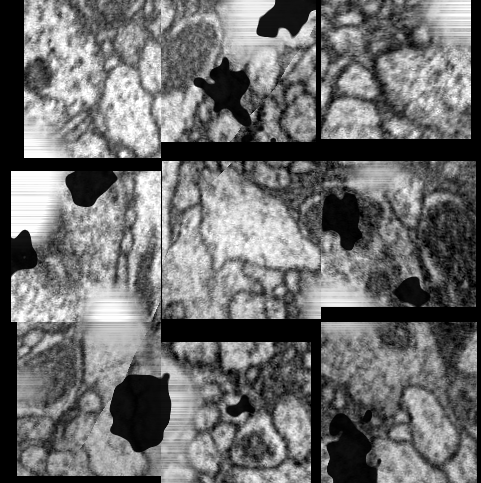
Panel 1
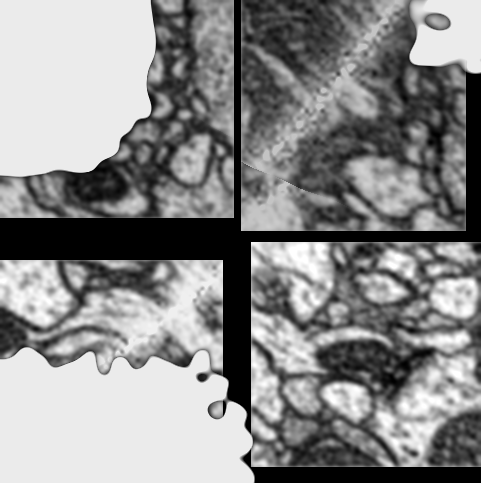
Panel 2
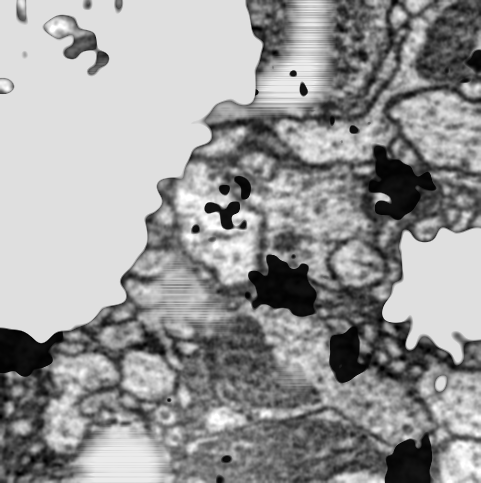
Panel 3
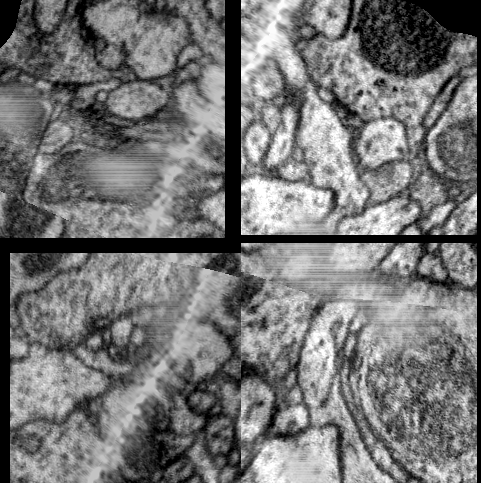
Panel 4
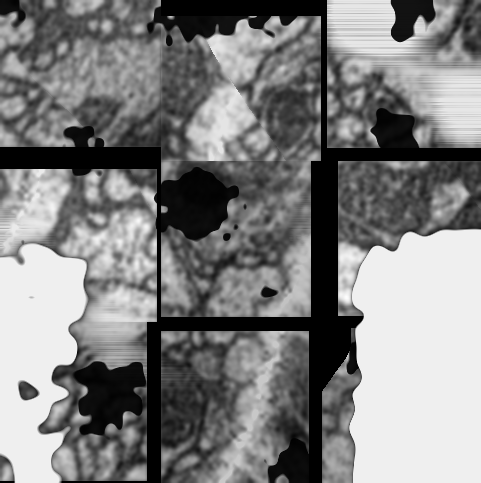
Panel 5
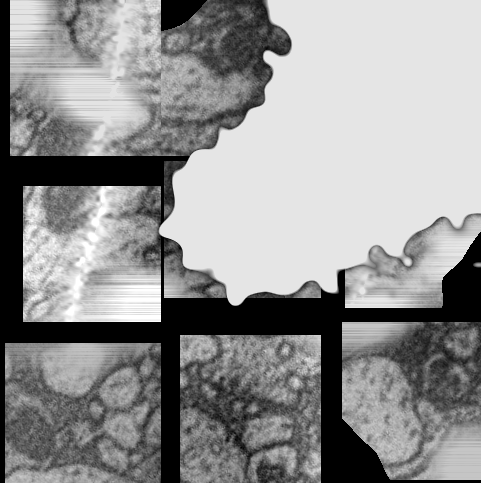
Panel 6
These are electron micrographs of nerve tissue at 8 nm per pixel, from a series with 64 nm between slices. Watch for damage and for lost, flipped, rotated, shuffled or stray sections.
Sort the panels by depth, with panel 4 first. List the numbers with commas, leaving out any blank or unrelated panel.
4, 3, 2, 5, 1, 6

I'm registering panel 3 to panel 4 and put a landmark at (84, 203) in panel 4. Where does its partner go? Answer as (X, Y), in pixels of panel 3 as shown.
(276, 360)

